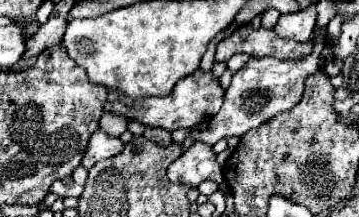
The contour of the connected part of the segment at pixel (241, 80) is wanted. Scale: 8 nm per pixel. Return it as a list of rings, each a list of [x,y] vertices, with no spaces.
[[[313,34],[313,44],[315,50],[311,56],[307,56],[305,60],[277,60],[277,58],[249,58],[245,62],[245,66],[241,70],[237,70],[233,74],[231,86],[225,92],[225,102],[219,110],[219,114],[193,128],[193,130],[177,130],[173,132],[173,142],[182,144],[185,136],[193,136],[195,140],[201,140],[205,144],[215,144],[221,138],[229,138],[229,136],[243,136],[247,130],[253,130],[257,126],[261,126],[263,122],[267,122],[269,118],[277,116],[279,112],[285,112],[289,108],[293,108],[303,94],[303,82],[305,76],[309,76],[309,72],[317,72],[319,70],[319,54],[323,50],[323,44],[319,44],[317,34]]]

